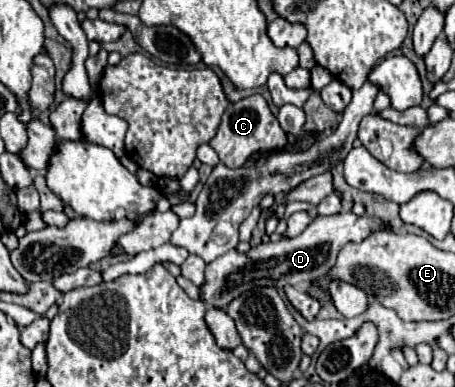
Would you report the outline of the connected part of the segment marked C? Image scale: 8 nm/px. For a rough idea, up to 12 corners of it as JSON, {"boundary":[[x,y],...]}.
{"boundary":[[261,94],[229,104],[209,146],[229,168],[287,134]]}

